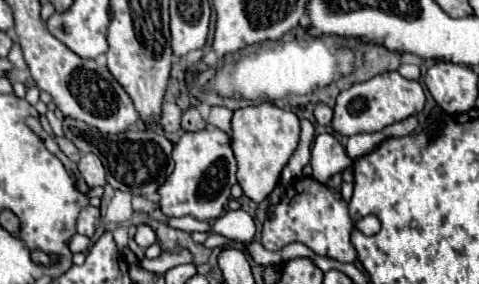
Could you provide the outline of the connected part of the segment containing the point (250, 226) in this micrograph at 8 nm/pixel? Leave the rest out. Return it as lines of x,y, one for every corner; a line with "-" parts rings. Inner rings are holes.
228,210
212,226
214,232
232,238
234,242
250,242
254,238
254,220
244,210

